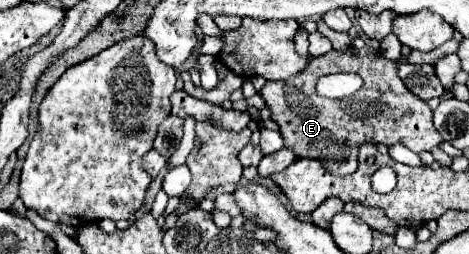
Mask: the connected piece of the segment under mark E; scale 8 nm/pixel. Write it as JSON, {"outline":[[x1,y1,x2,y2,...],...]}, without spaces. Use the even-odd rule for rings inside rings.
{"outline":[[370,46,346,50,332,50,320,58,310,60,310,68,294,80,270,80,260,90,266,106,272,112,272,120,278,122,284,146,292,148,300,158,316,158,334,176,346,176,358,166,358,146,364,142,374,144,404,144,412,152,432,150,440,144,442,136,432,124,430,106,412,94,398,78,396,60,388,60,380,50],[354,72,364,80,364,86,346,98,320,98,316,94,316,80,324,74]]}

